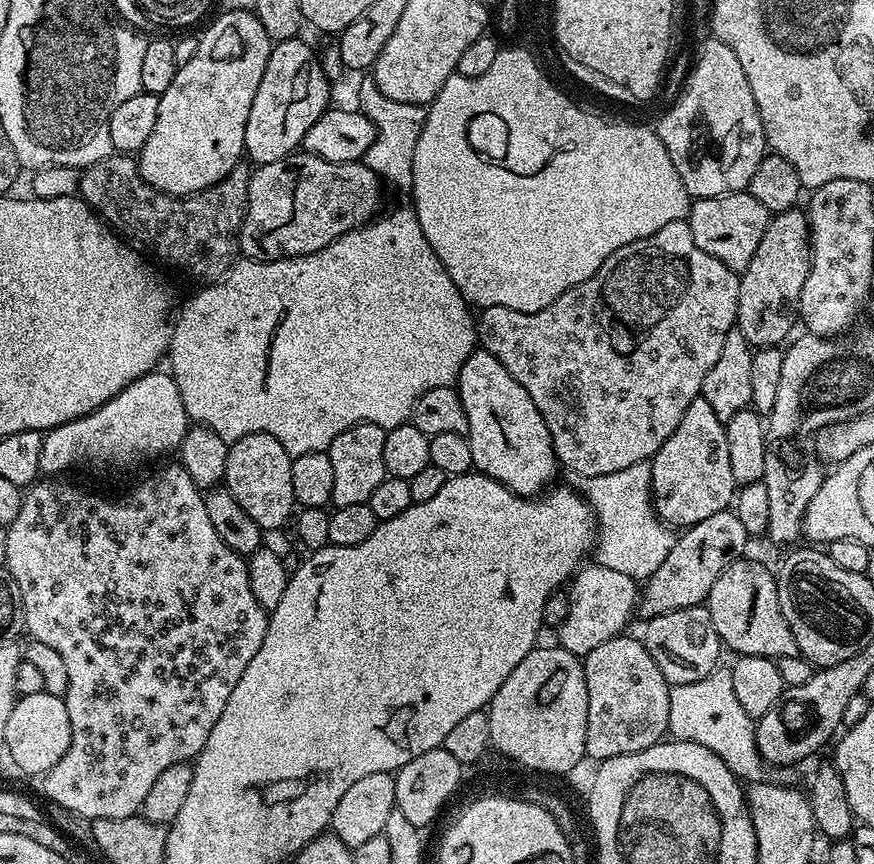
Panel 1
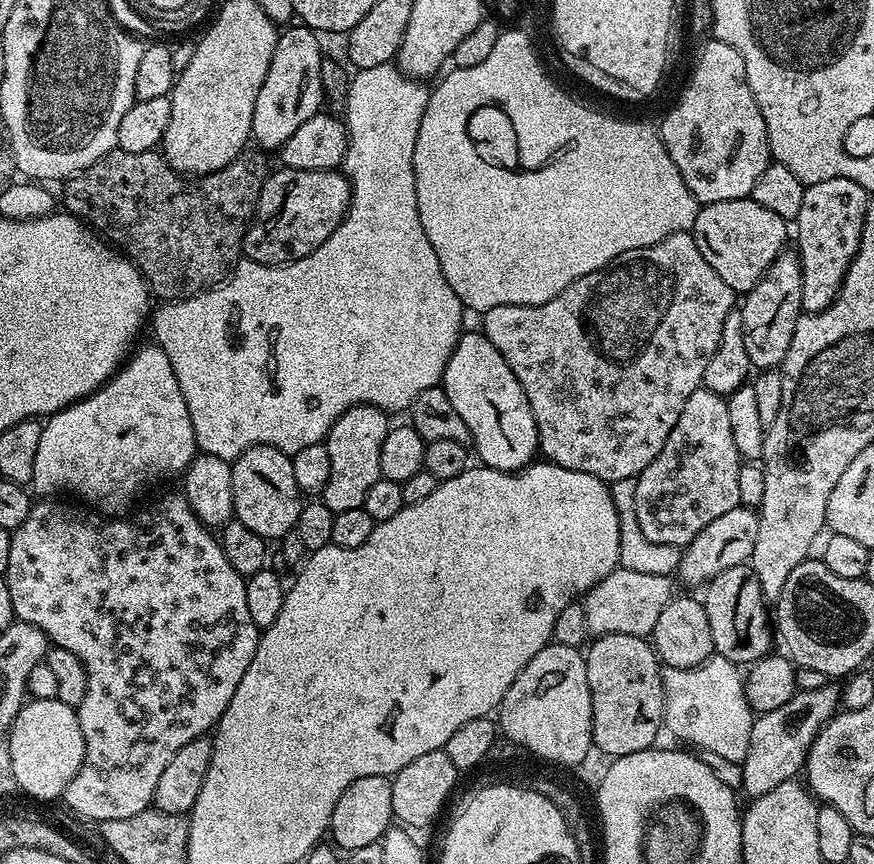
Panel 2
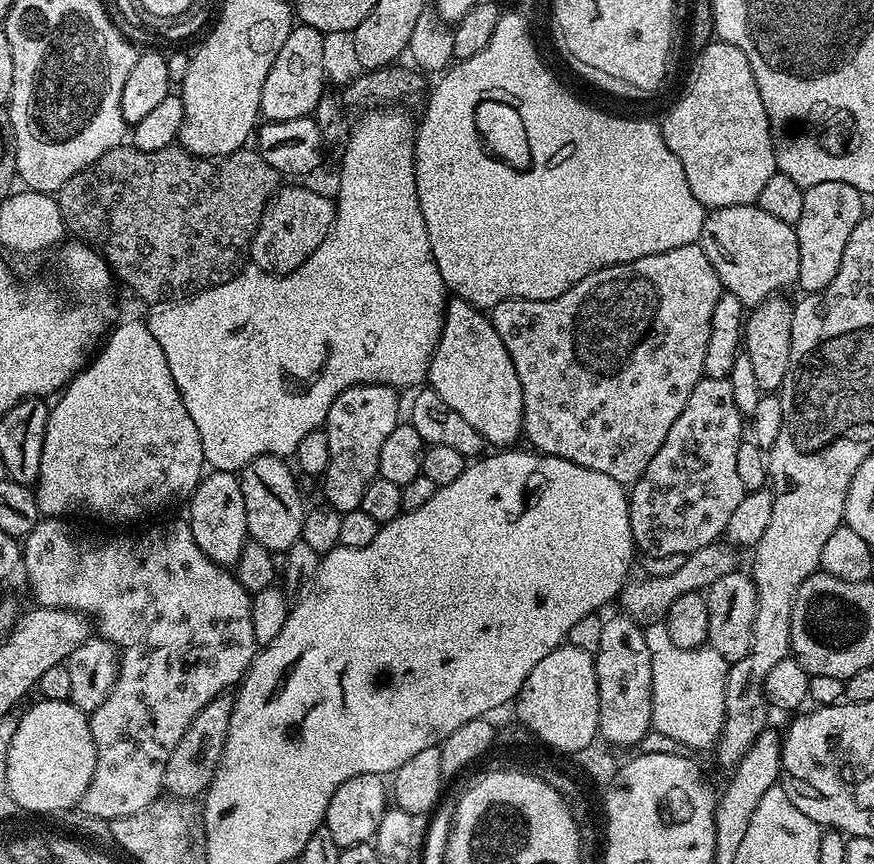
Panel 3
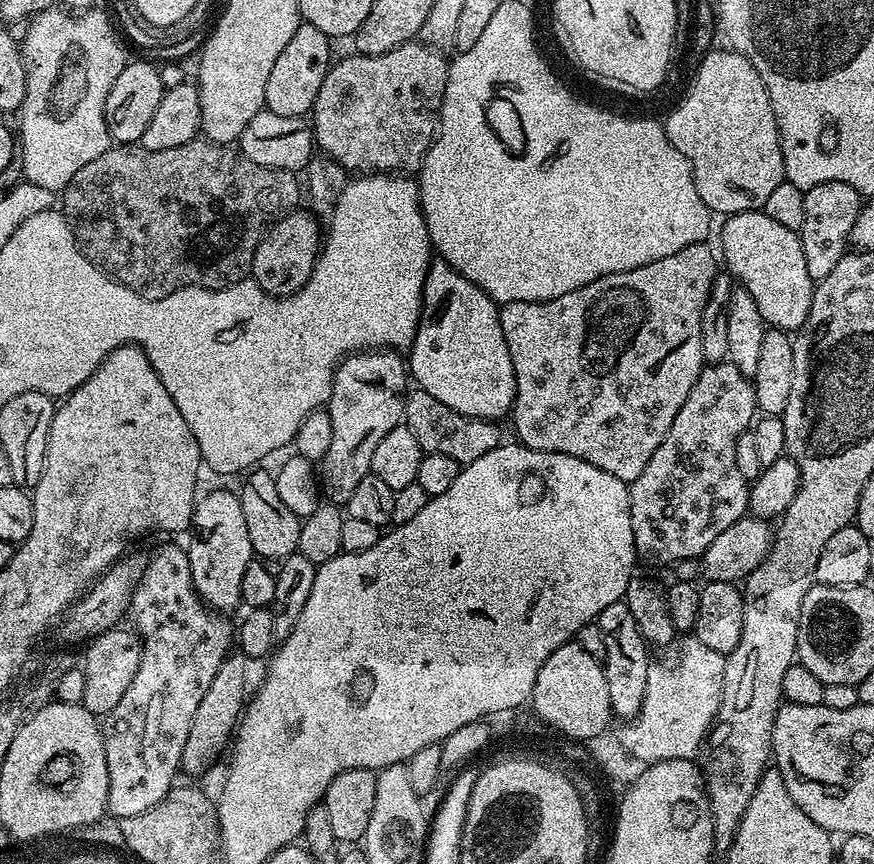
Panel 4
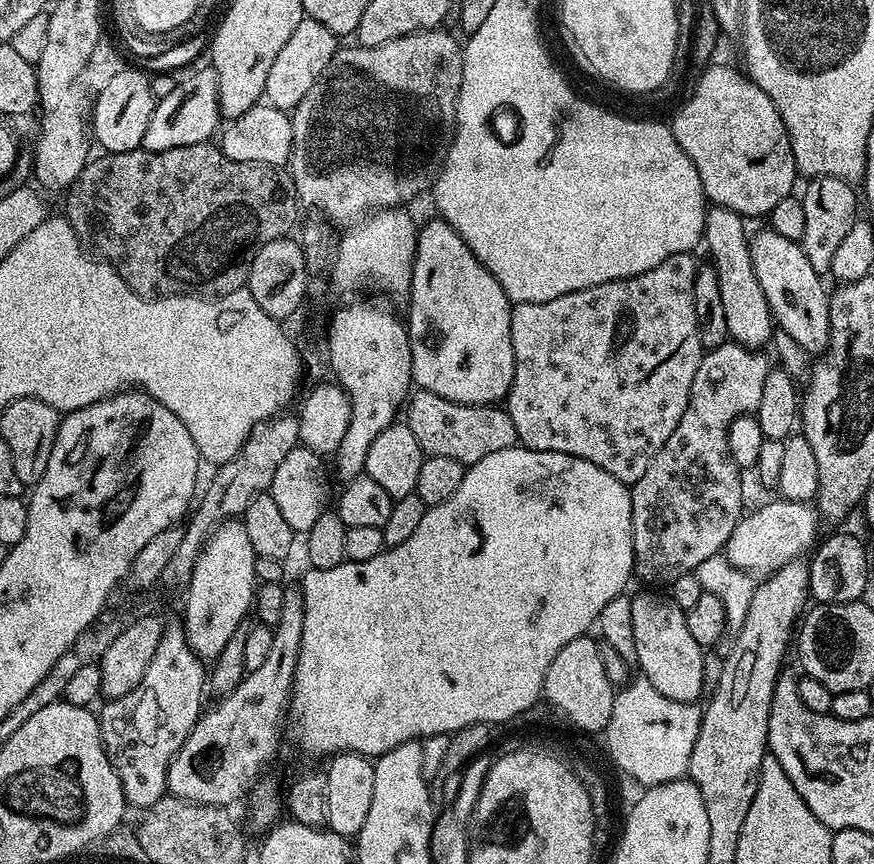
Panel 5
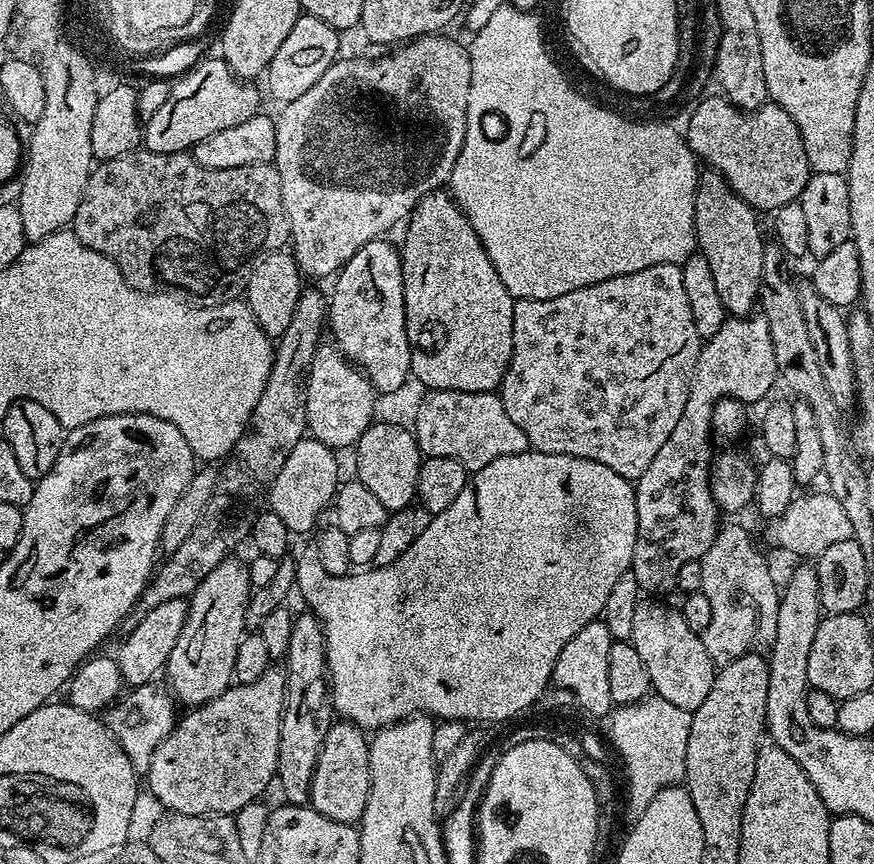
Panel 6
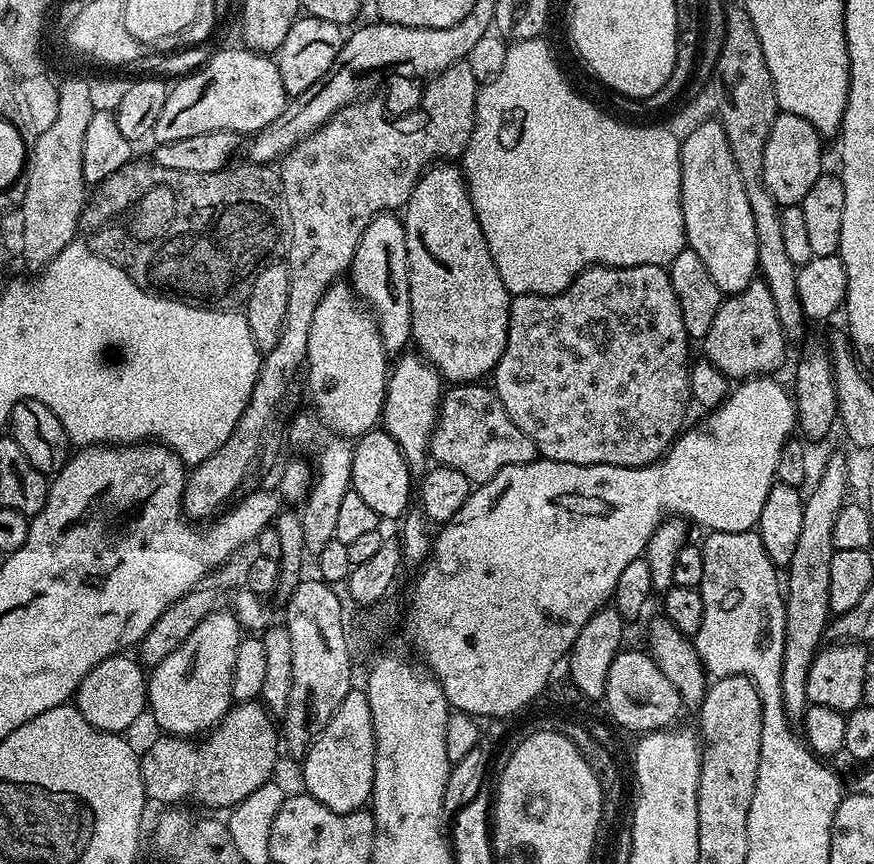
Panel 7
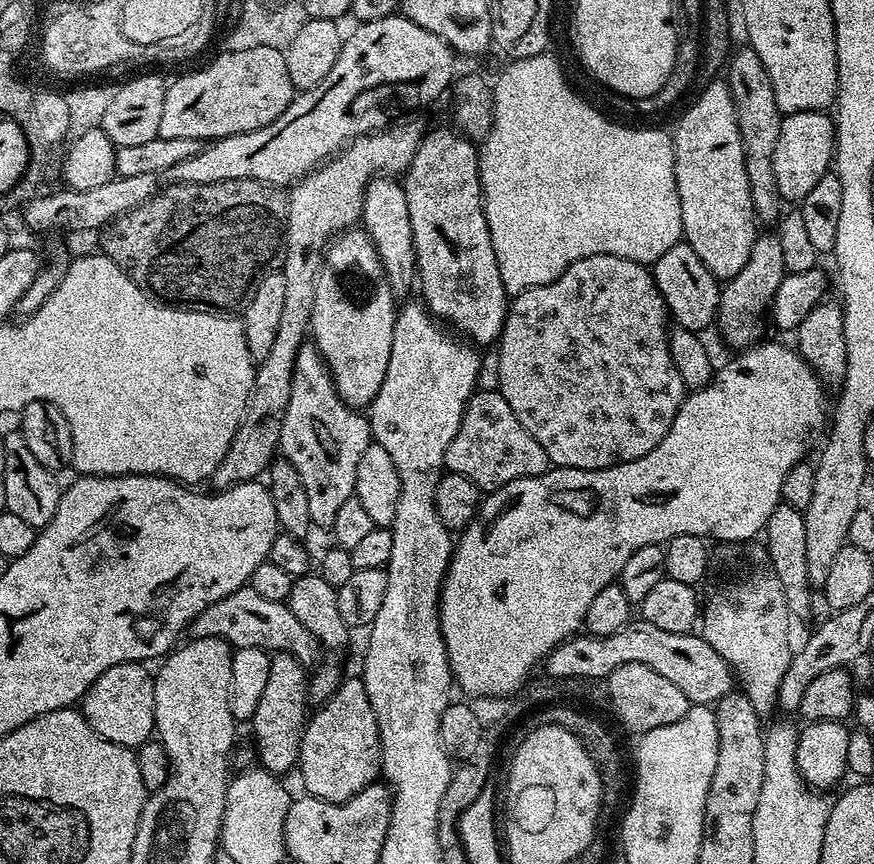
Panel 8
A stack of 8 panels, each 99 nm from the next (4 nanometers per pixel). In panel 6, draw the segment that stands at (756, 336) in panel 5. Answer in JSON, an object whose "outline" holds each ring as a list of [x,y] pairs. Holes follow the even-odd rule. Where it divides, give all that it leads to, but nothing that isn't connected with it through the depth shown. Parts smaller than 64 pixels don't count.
{"outline":[[[711,170],[705,171],[696,185],[696,201],[694,202],[694,222],[696,223],[696,246],[698,251],[710,262],[710,270],[714,274],[714,282],[718,285],[718,295],[722,297],[722,306],[729,317],[749,315],[757,307],[762,282],[762,254],[766,243],[760,237],[758,213],[750,207],[721,176]]]}

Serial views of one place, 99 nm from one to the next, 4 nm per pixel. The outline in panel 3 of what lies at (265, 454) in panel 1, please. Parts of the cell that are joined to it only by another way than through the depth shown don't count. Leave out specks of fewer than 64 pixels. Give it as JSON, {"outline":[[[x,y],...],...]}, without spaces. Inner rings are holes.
{"outline":[[[259,456],[241,468],[238,475],[242,486],[242,498],[246,498],[246,526],[249,537],[257,540],[266,550],[286,551],[300,539],[306,503],[296,489],[297,473],[290,467],[289,461],[278,456]]]}

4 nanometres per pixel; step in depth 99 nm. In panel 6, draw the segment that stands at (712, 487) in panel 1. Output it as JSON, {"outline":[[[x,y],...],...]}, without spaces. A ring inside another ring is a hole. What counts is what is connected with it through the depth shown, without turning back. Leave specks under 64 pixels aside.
{"outline":[[[763,314],[733,316],[725,319],[724,325],[716,334],[700,345],[700,353],[692,371],[692,381],[688,387],[686,407],[682,410],[682,418],[678,418],[670,438],[662,445],[662,450],[654,454],[654,462],[646,466],[646,474],[635,481],[636,513],[638,514],[638,530],[632,555],[632,577],[638,582],[641,593],[653,597],[663,597],[663,592],[676,588],[678,570],[686,566],[686,562],[701,560],[714,546],[714,538],[722,527],[722,513],[716,505],[712,493],[712,411],[722,398],[734,398],[743,404],[755,406],[775,384],[778,384],[778,362],[774,358],[774,338],[770,338],[770,326]]]}

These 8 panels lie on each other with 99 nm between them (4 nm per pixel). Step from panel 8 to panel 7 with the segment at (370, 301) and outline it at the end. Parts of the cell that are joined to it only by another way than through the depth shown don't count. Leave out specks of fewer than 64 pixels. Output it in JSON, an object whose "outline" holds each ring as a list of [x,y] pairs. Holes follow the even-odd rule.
{"outline":[[[347,283],[333,284],[322,302],[318,302],[318,310],[314,310],[314,322],[310,322],[308,335],[307,372],[308,388],[312,391],[311,407],[332,432],[337,432],[339,436],[359,438],[381,423],[384,415],[384,393],[388,391],[390,358],[384,350],[384,339],[380,337],[376,317]]]}

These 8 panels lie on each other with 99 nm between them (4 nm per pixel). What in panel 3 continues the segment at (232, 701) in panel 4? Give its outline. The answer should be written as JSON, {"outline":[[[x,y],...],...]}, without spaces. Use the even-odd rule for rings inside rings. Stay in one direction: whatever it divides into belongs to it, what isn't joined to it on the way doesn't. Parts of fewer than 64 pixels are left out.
{"outline":[[[228,694],[214,698],[200,711],[198,718],[190,722],[190,730],[182,734],[182,742],[174,746],[174,754],[170,754],[170,762],[166,762],[163,791],[167,795],[176,796],[180,800],[196,800],[203,797],[214,782],[214,774],[226,750],[232,701],[233,697]]]}

